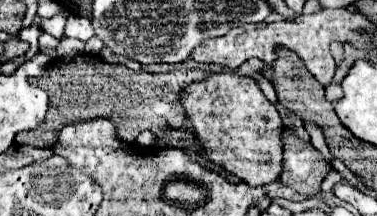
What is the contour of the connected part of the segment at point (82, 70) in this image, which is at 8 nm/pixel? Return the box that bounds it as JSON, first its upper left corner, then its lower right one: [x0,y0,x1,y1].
[16,53,212,147]

